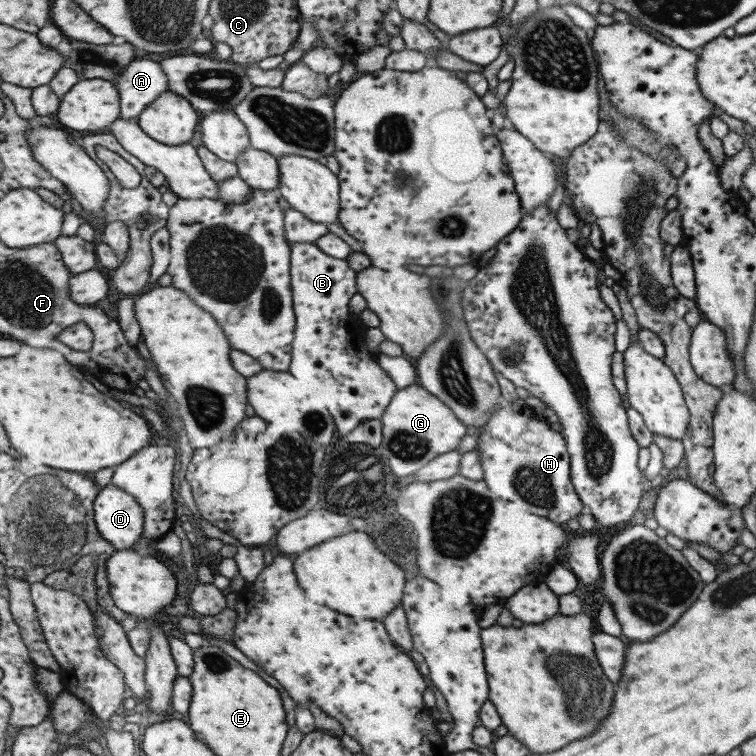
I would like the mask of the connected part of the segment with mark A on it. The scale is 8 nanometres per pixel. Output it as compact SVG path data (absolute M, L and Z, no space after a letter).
M133 59L115 81L121 90L121 117L139 122L142 112L163 92L171 92L171 81L160 62Z

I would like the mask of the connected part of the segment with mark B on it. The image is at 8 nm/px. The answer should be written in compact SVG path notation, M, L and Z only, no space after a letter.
M296 242L292 247L292 288L296 311L296 338L292 354L292 366L288 370L301 382L317 392L328 405L336 420L336 428L345 437L366 420L380 419L389 406L398 386L378 360L363 344L364 337L357 328L359 316L353 316L349 302L359 294L355 286L355 270L346 259L329 256L316 243Z

